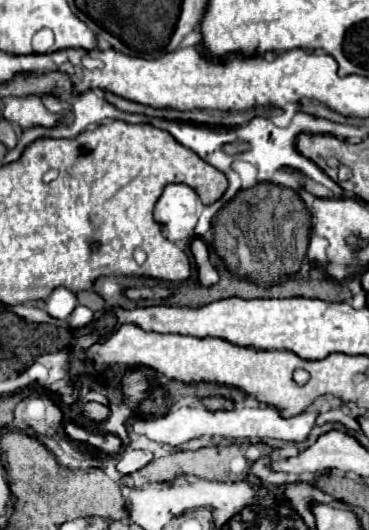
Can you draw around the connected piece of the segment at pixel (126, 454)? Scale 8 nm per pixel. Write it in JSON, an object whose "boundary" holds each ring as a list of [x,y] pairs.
{"boundary":[[[126,448],[120,458],[118,458],[118,464],[116,464],[116,470],[122,475],[132,474],[140,468],[144,468],[148,462],[152,460],[152,452],[148,450],[132,450],[132,448]]]}

